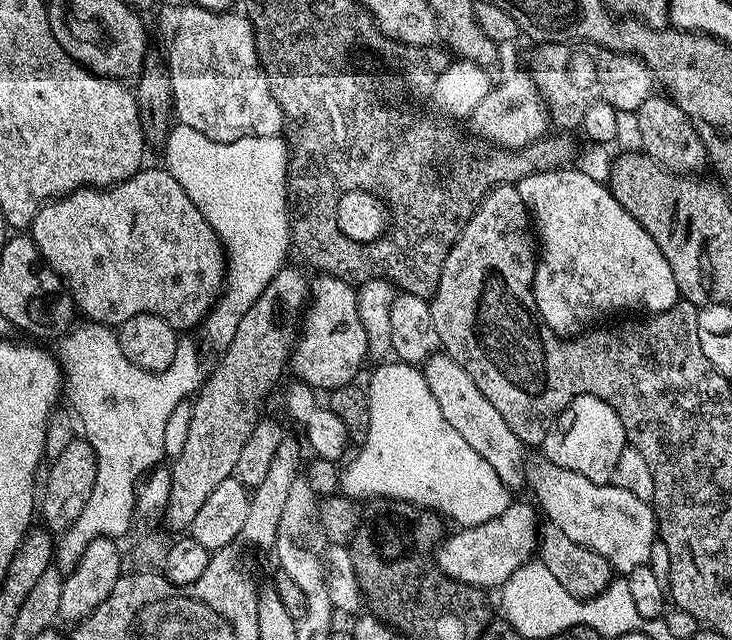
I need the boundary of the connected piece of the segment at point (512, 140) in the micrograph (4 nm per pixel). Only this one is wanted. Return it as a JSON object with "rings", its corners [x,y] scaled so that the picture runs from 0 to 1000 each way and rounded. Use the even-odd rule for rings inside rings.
{"rings":[[[720,111],[699,113],[689,127],[679,130],[658,153],[658,159],[645,173],[643,205],[657,219],[679,225],[682,231],[712,233],[727,225],[750,205],[751,177],[747,163],[738,153],[738,142]]]}

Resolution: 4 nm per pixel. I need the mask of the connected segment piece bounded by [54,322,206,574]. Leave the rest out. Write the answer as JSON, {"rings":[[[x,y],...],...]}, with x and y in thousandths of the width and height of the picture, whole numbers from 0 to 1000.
{"rings":[[[109,503],[97,514],[98,520],[82,538],[79,561],[90,595],[90,625],[98,630],[97,642],[107,652],[107,669],[113,686],[119,688],[131,713],[131,745],[123,778],[107,803],[107,809],[81,839],[74,856],[74,881],[83,895],[92,897],[107,884],[107,872],[117,861],[117,853],[137,836],[165,841],[180,819],[186,795],[186,763],[193,745],[220,723],[224,713],[224,673],[230,669],[230,655],[240,644],[240,636],[272,613],[273,602],[281,592],[281,569],[273,564],[268,552],[268,538],[262,531],[247,530],[240,552],[220,581],[201,581],[172,559],[164,545],[164,527],[146,506]]]}

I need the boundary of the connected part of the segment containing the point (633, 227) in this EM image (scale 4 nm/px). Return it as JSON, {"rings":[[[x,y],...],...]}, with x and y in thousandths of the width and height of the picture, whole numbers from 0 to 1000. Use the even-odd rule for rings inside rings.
{"rings":[[[772,259],[758,263],[755,269],[724,272],[710,281],[708,292],[713,303],[716,323],[721,327],[725,342],[730,345],[730,363],[735,370],[735,405],[727,447],[728,477],[736,498],[751,516],[760,519],[761,525],[775,527],[777,523],[776,513],[784,511],[787,500],[806,498],[809,488],[847,488],[851,481],[876,481],[880,491],[895,491],[915,484],[930,467],[926,441],[921,441],[921,422],[915,422],[915,409],[910,409],[904,391],[899,391],[899,378],[893,378],[893,372],[888,372],[888,366],[883,366],[883,359],[877,359],[877,353],[872,353],[872,347],[866,341],[861,341],[858,330],[839,309],[839,303],[831,294],[829,286],[820,283],[818,288],[806,270],[791,269],[787,259]]]}

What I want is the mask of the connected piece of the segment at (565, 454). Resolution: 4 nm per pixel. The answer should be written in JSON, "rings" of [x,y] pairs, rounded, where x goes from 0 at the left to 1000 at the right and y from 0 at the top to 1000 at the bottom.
{"rings":[[[786,619],[761,650],[740,695],[742,717],[770,734],[781,734],[806,747],[813,756],[829,756],[844,728],[844,716],[855,698],[850,653],[816,619]]]}

